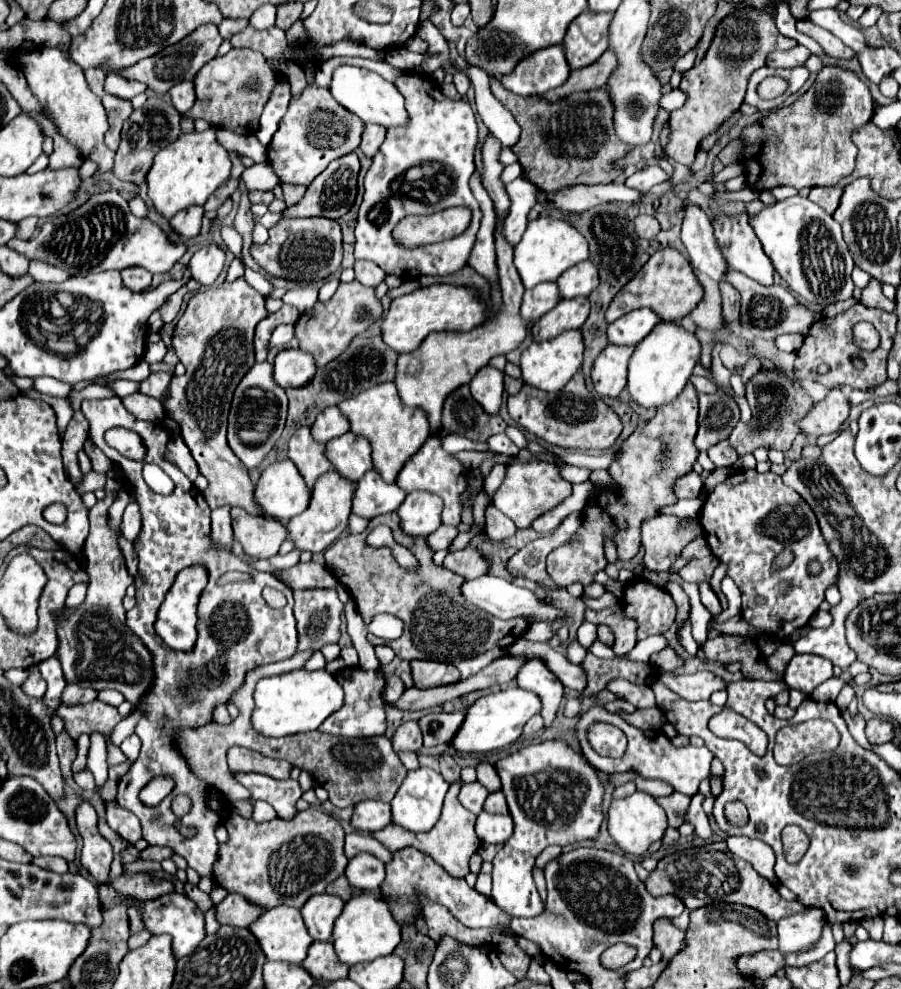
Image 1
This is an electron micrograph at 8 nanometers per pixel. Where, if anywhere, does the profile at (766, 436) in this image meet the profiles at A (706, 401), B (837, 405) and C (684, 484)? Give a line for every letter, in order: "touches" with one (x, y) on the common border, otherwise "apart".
A: touches (733, 429)
B: touches (803, 418)
C: apart

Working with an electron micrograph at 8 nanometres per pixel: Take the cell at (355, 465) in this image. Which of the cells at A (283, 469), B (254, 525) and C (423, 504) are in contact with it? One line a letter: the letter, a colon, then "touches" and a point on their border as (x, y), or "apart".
A: apart
B: apart
C: apart

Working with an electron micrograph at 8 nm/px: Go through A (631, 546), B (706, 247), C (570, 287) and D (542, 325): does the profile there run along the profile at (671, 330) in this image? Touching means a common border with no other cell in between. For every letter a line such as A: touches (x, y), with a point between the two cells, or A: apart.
A: touches (674, 398)
B: apart
C: apart
D: apart

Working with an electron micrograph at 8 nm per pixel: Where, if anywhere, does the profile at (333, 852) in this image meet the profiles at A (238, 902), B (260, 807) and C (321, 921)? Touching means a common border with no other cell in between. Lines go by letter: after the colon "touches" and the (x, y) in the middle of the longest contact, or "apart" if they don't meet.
A: touches (247, 899)
B: touches (263, 822)
C: touches (311, 897)

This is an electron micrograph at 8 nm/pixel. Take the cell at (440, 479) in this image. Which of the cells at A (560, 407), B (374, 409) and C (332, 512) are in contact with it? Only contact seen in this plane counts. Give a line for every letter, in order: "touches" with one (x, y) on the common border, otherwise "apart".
A: apart
B: touches (411, 456)
C: apart

